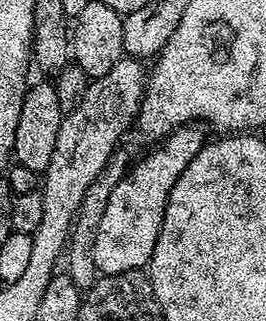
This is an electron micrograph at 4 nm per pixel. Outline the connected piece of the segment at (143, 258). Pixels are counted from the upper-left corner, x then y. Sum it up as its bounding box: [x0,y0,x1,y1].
[94,125,204,275]

